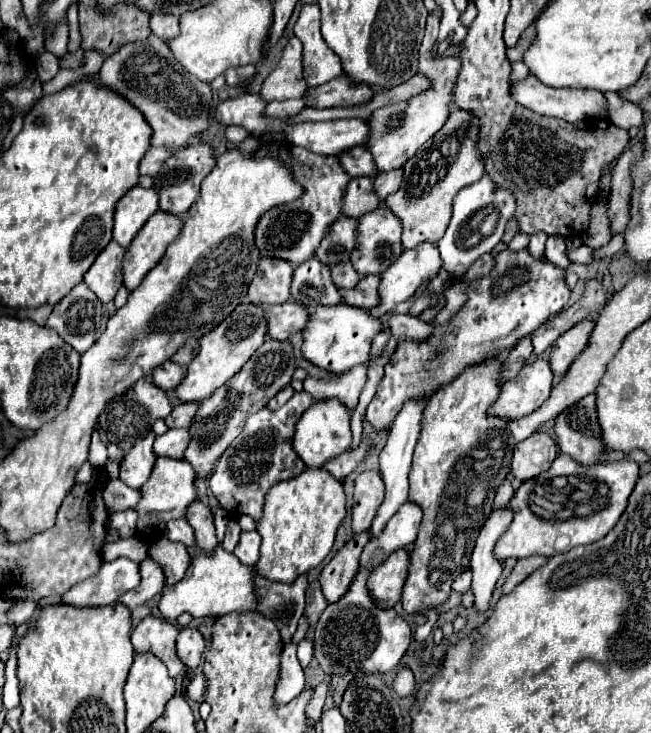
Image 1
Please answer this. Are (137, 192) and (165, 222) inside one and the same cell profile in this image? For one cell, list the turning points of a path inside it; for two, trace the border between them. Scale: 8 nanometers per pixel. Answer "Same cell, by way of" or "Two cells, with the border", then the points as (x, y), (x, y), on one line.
Two cells, with the border (127, 248), (138, 234), (138, 231), (142, 229), (144, 223), (159, 210)

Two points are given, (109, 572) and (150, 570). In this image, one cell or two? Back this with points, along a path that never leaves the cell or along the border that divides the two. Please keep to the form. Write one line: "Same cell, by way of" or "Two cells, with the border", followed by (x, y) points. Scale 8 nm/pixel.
Two cells, with the border (118, 602), (118, 599), (124, 593), (131, 592), (131, 590), (138, 587), (141, 581), (140, 564)

